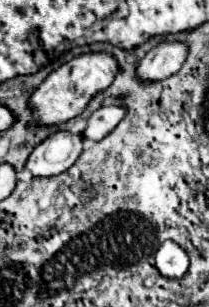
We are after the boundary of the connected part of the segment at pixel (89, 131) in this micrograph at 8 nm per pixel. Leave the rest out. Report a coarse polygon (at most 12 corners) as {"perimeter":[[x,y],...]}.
{"perimeter":[[105,106],[87,118],[83,140],[105,138],[125,116],[123,106]]}

